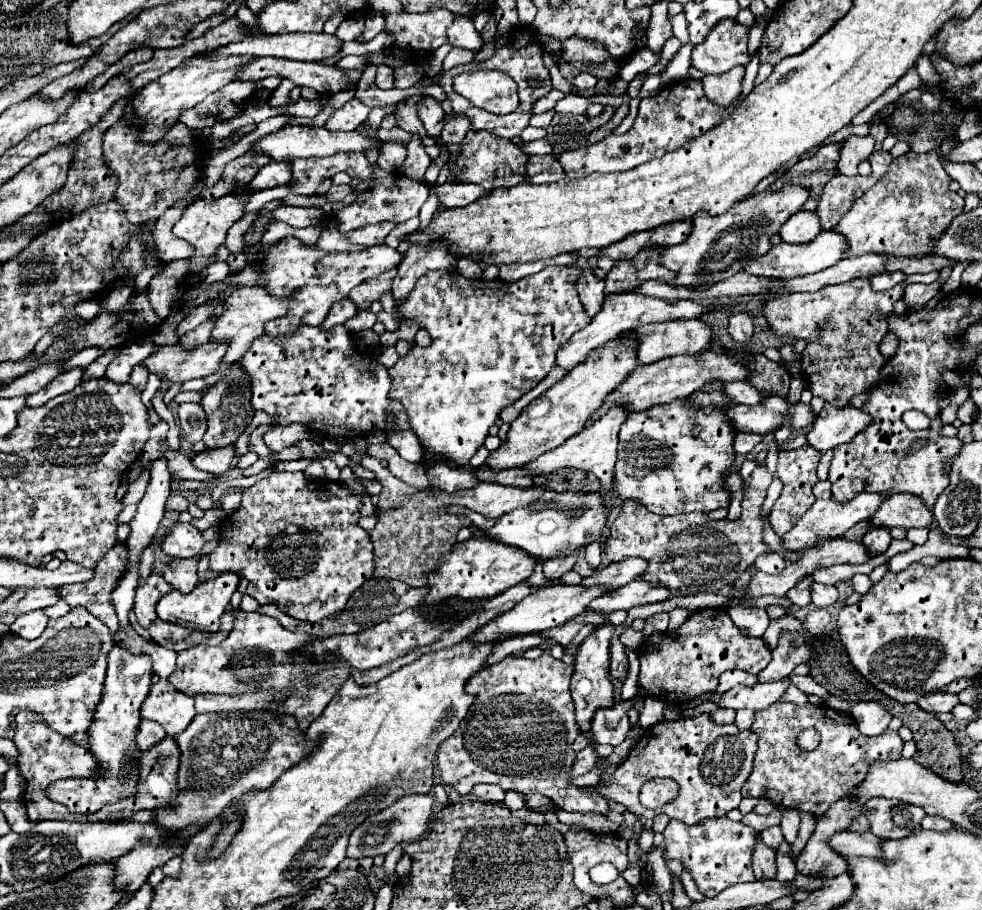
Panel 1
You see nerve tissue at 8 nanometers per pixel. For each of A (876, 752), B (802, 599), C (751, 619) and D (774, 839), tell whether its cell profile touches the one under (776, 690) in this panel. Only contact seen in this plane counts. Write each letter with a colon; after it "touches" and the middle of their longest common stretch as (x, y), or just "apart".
A: touches (768, 706)
B: apart
C: apart
D: apart

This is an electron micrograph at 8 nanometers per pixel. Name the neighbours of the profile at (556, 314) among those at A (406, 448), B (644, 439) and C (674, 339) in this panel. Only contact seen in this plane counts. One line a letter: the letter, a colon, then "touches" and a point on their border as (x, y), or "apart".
A: touches (420, 442)
B: apart
C: apart

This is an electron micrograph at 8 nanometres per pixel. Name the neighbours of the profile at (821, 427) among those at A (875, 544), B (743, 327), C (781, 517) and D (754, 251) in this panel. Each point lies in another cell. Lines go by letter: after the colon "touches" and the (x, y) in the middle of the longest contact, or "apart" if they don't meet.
A: apart
B: apart
C: touches (815, 448)
D: apart

